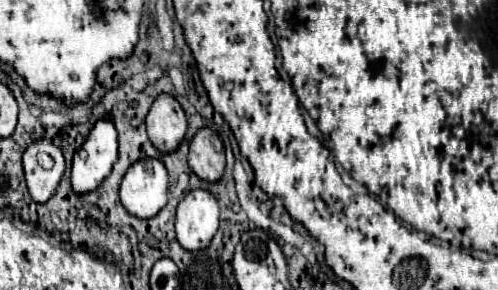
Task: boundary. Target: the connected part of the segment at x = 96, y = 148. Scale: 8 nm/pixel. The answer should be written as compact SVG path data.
M101 119L91 129L87 141L73 157L71 185L77 195L95 191L109 177L117 161L117 131L107 119Z

